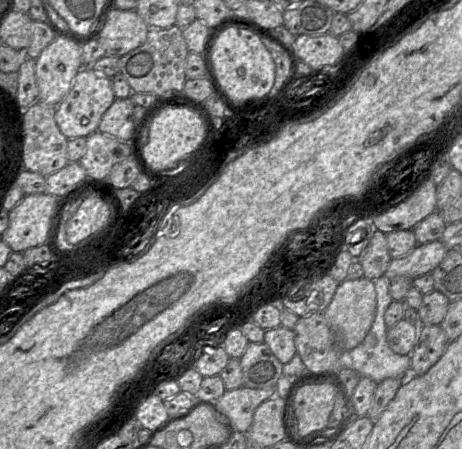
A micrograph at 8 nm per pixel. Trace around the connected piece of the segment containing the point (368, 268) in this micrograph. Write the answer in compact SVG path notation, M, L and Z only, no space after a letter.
M375 230L367 249L360 258L356 258L355 260L360 261L364 277L376 280L383 276L391 261L388 253L386 234Z

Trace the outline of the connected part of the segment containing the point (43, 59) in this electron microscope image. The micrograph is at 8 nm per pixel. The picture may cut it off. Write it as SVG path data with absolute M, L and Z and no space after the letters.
M55 35L54 40L41 51L39 56L35 59L36 84L38 86L37 101L50 105L58 105L66 96L74 77L82 69L82 46L84 45L85 44L76 39L64 35Z

